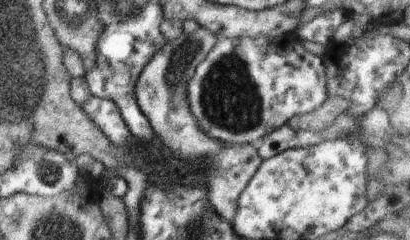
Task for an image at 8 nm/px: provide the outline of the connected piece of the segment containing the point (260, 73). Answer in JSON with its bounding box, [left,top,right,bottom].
[187,33,326,145]

